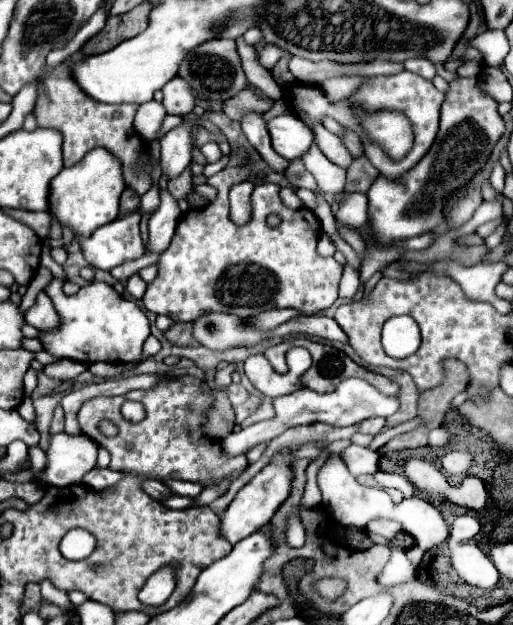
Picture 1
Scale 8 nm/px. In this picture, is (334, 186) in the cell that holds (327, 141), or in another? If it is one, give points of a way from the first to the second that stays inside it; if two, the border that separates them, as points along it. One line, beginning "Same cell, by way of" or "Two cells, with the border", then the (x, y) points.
Two cells, with the border (316, 137), (320, 150), (322, 150), (322, 152), (334, 164), (337, 164), (338, 166), (347, 169)

